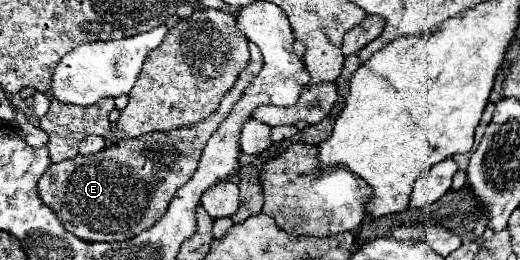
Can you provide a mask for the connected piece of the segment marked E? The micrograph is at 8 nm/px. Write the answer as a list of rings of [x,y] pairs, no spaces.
[[[252,41],[248,43],[248,47],[250,47],[248,67],[240,73],[232,91],[226,93],[226,97],[222,99],[222,105],[206,121],[200,121],[194,127],[182,127],[174,131],[156,131],[136,139],[120,139],[96,155],[76,155],[74,159],[54,163],[46,171],[46,175],[38,183],[40,197],[50,209],[54,209],[54,213],[60,217],[60,221],[70,233],[92,243],[94,241],[126,241],[150,229],[156,221],[164,217],[174,193],[196,173],[196,165],[200,161],[202,149],[206,147],[206,141],[210,139],[210,135],[216,133],[218,125],[230,115],[230,109],[240,101],[242,93],[246,91],[246,85],[250,85],[262,69],[260,49]]]

